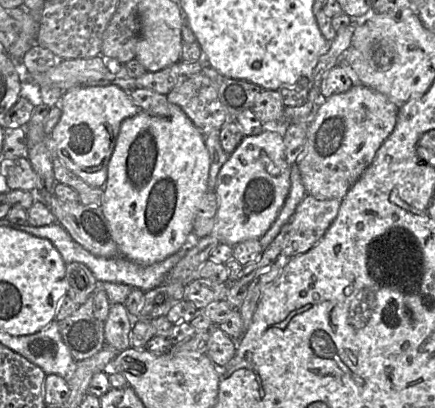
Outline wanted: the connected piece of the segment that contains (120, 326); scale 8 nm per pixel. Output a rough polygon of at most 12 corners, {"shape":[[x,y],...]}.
{"shape":[[124,303],[111,304],[104,323],[106,344],[131,346],[133,318]]}

